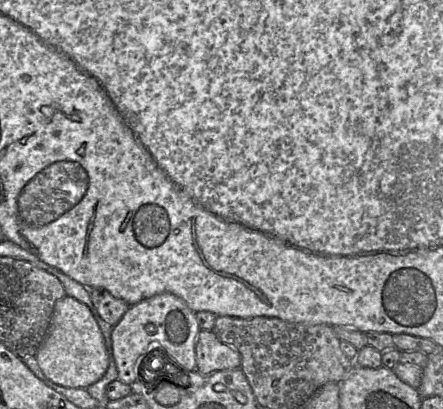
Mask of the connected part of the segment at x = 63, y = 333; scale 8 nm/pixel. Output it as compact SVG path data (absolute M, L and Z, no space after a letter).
M68 295L56 302L48 331L35 356L43 374L67 388L86 389L100 380L109 366L104 337L90 309Z

